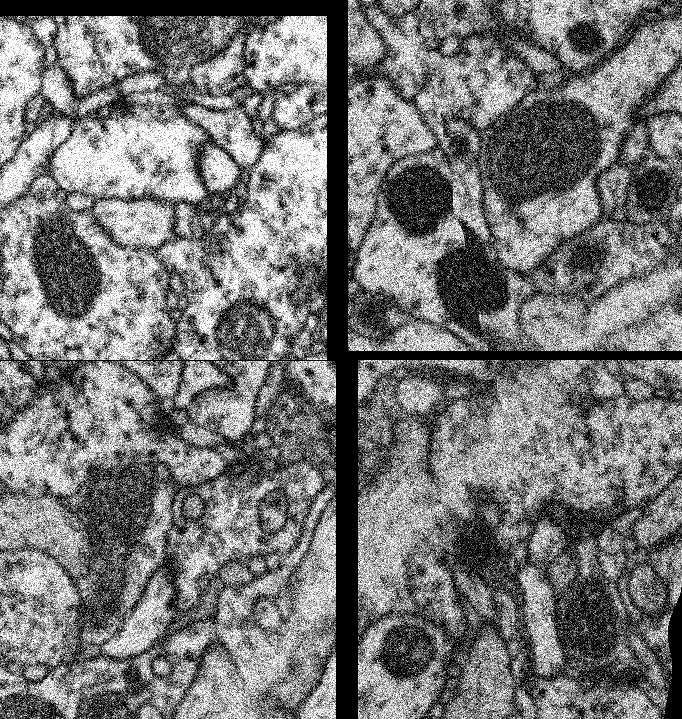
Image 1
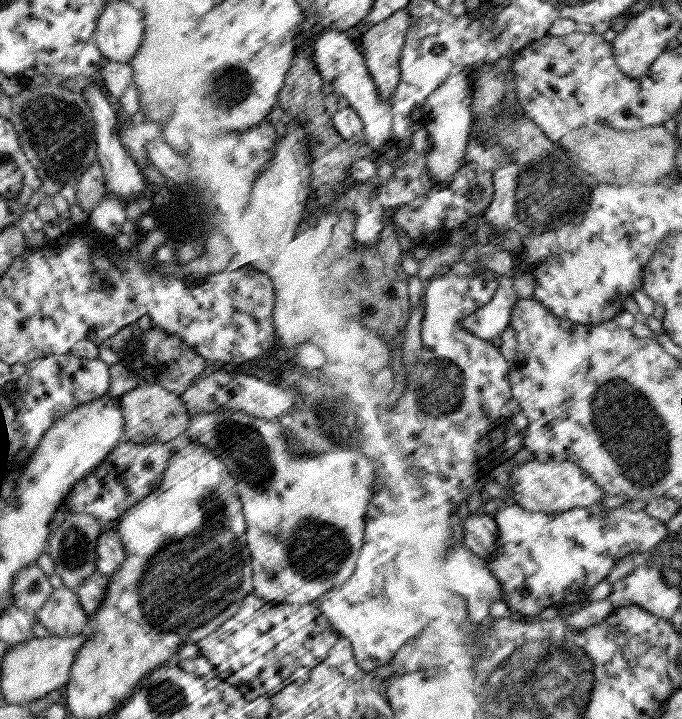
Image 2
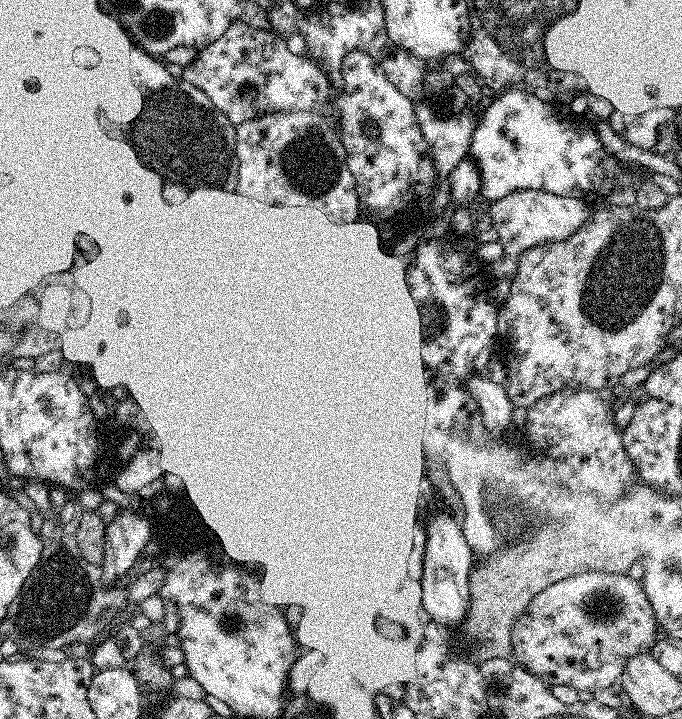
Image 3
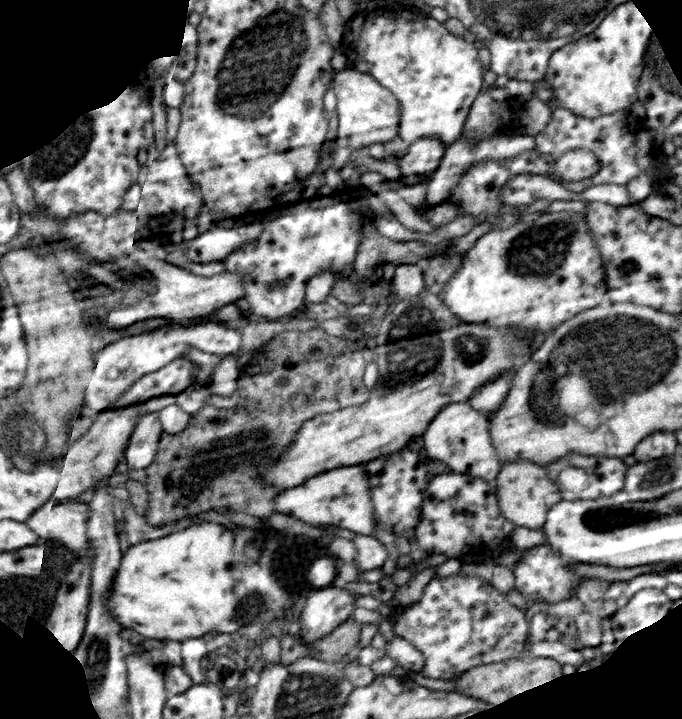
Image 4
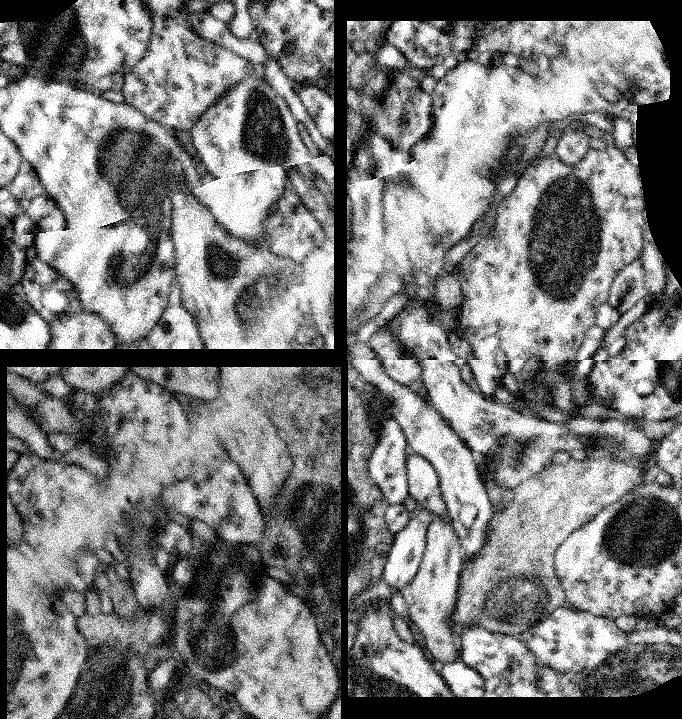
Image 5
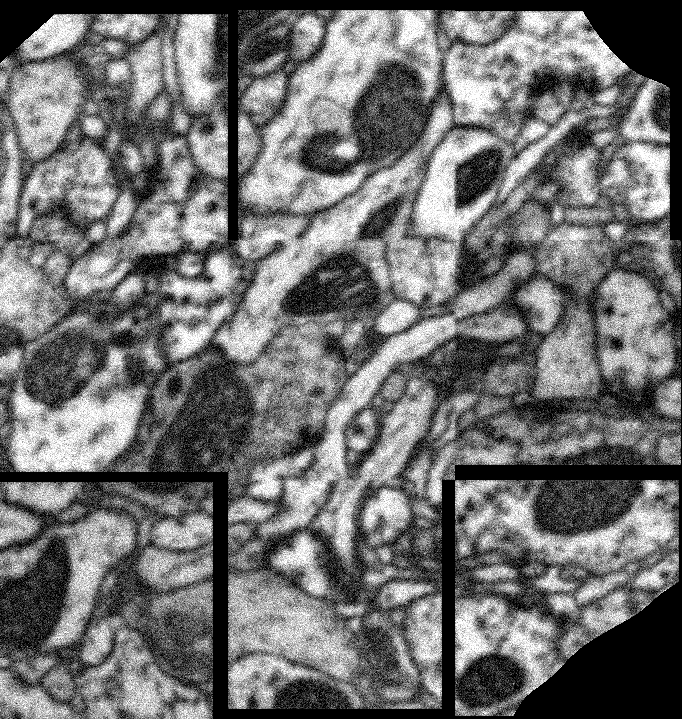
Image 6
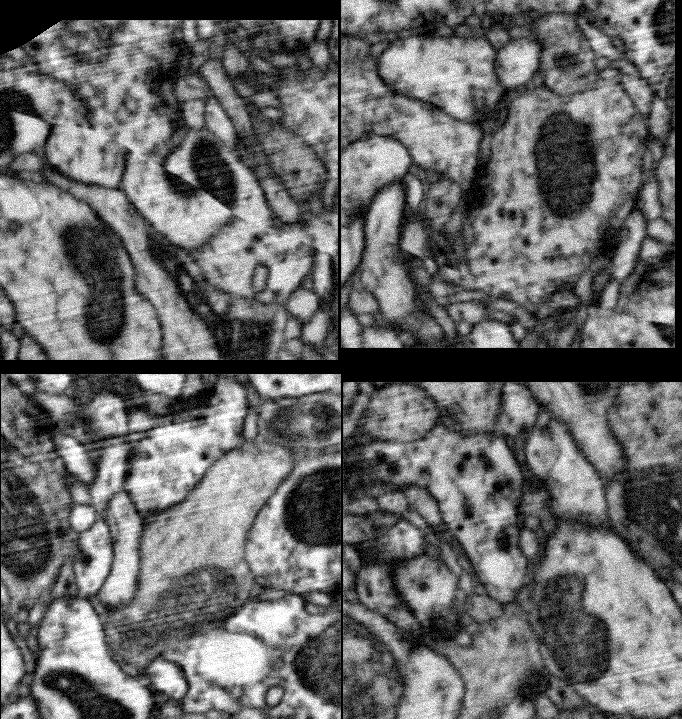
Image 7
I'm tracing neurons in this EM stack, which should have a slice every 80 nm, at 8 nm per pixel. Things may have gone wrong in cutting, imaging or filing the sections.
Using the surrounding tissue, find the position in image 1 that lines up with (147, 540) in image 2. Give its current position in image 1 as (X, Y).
(580, 197)

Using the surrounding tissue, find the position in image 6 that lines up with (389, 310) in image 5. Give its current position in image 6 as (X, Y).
(444, 383)

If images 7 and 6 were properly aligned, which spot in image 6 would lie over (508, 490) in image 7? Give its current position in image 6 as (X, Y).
(178, 244)

